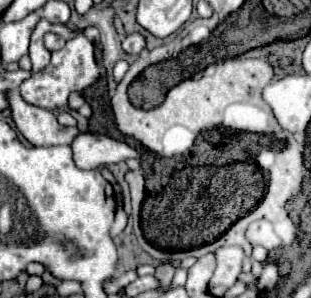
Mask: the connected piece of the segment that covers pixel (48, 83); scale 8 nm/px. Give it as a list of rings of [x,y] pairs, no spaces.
[[[77,35],[75,39],[69,39],[63,49],[53,51],[51,63],[43,71],[37,71],[37,73],[33,73],[33,77],[23,81],[19,91],[27,103],[43,107],[43,109],[59,111],[59,109],[65,109],[69,93],[83,91],[85,87],[93,85],[97,79],[99,79],[99,69],[95,63],[93,43],[85,35]]]

